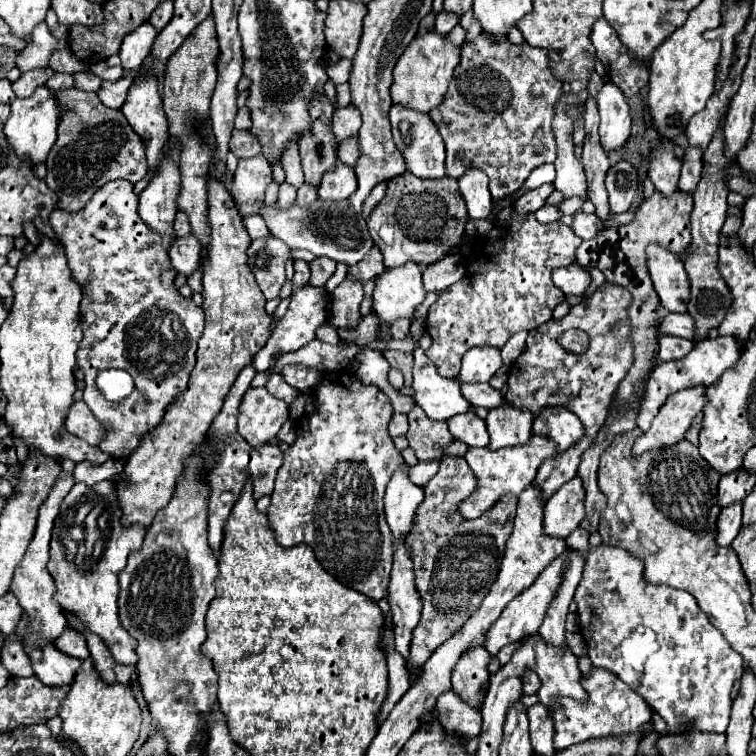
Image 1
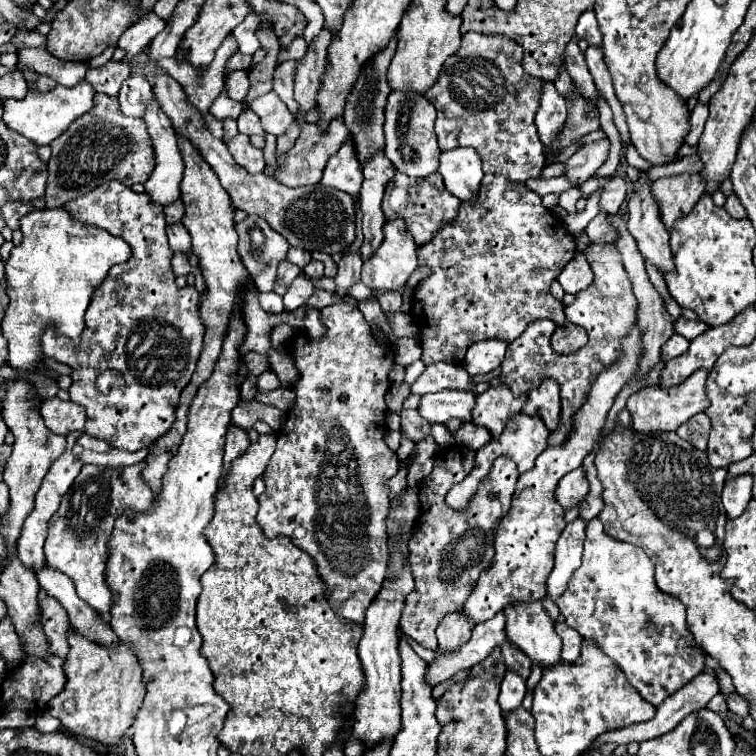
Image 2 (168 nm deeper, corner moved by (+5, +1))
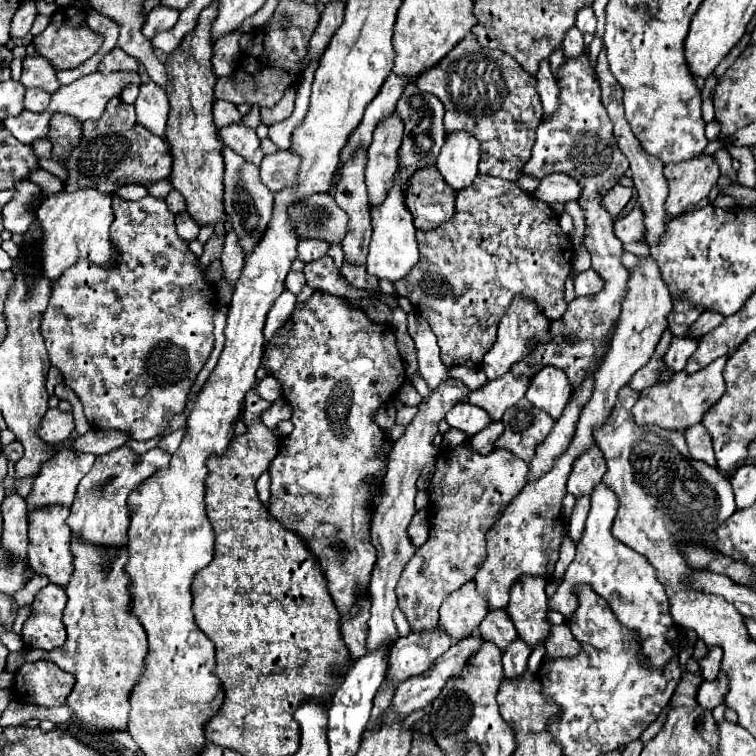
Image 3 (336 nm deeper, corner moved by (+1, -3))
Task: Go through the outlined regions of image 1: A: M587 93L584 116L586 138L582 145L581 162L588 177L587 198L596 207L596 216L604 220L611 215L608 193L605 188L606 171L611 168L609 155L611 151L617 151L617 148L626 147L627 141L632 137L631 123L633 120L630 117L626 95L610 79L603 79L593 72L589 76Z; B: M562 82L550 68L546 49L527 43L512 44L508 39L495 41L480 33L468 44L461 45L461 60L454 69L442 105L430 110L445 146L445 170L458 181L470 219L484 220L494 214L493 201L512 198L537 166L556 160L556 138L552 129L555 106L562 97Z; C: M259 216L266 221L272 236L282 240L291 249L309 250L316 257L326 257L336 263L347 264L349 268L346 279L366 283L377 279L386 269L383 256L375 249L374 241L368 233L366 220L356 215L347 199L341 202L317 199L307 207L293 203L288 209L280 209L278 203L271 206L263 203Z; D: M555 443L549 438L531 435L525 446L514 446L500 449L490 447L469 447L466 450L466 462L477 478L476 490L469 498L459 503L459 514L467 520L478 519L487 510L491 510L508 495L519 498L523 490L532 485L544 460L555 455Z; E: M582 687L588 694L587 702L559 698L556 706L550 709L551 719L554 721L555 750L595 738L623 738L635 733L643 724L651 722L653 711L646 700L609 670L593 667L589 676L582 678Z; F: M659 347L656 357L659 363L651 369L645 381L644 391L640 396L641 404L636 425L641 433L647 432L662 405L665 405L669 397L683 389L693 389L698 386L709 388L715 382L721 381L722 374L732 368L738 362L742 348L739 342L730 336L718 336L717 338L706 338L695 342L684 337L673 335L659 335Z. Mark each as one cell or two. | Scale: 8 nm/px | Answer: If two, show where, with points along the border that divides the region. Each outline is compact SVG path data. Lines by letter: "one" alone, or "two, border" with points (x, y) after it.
A: two, border (605, 79), (594, 97), (598, 112), (598, 140), (600, 145), (609, 152)
B: two, border (457, 179), (468, 169), (479, 168), (488, 178), (488, 191), (493, 200)
C: two, border (374, 249), (360, 261), (348, 266)
D: one
E: one
F: two, border (694, 343), (690, 351), (678, 359), (659, 362)

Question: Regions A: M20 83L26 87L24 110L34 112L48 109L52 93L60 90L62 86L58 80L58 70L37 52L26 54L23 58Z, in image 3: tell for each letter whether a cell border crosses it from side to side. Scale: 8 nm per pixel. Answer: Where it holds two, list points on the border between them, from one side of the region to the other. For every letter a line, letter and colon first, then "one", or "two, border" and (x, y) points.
A: two, border (26, 88), (43, 88), (51, 94)

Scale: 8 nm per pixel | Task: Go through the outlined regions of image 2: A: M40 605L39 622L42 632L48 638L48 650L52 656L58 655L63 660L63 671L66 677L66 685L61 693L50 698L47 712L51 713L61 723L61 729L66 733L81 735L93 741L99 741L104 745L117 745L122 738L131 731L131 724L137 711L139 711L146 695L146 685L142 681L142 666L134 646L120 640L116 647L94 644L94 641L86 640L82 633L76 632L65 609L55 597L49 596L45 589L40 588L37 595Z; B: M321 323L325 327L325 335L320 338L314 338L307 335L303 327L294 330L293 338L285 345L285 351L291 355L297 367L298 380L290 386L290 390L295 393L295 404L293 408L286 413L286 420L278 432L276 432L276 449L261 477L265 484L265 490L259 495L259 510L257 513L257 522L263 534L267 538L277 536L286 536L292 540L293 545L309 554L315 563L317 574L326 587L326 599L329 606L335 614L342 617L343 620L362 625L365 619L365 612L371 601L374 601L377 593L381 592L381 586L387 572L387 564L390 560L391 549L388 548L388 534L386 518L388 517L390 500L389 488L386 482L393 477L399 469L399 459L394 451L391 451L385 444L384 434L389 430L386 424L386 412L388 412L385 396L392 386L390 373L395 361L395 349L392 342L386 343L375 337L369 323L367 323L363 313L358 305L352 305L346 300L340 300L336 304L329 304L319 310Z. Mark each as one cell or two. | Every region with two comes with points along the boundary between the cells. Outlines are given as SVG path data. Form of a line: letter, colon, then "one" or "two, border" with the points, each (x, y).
A: two, border (70, 626), (66, 630), (68, 650), (64, 658)
B: one

